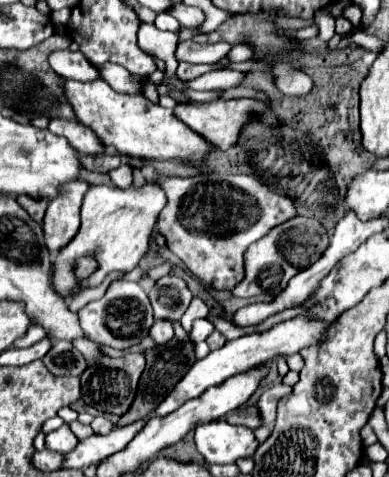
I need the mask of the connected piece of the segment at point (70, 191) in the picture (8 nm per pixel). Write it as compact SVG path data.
M72 181L68 183L62 193L48 203L46 217L42 221L46 243L52 253L60 251L76 233L80 227L80 207L82 197L88 191L86 181Z

